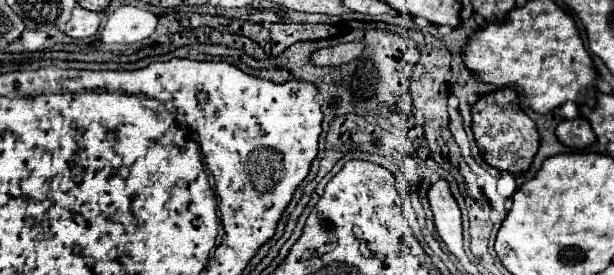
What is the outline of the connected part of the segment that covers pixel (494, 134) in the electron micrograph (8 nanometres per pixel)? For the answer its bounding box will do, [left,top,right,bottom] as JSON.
[472,88,540,174]

